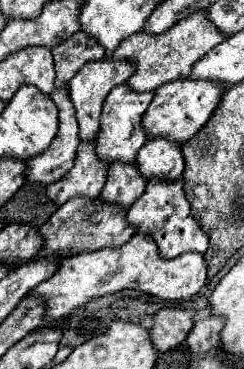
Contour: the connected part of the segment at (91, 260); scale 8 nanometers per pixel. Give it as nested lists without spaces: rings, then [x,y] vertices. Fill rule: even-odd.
[[[133,234],[129,242],[117,248],[103,248],[97,252],[77,254],[65,258],[61,268],[51,276],[51,280],[41,282],[29,296],[41,296],[47,302],[47,314],[43,324],[55,324],[71,316],[77,308],[85,306],[91,298],[113,294],[125,288],[137,288],[163,300],[183,300],[195,296],[207,280],[207,264],[203,254],[187,252],[179,258],[165,260],[157,252],[157,244],[147,234]]]

